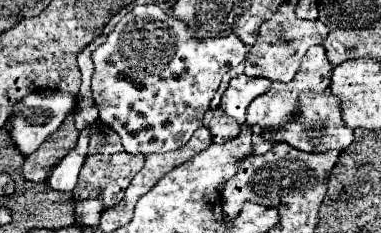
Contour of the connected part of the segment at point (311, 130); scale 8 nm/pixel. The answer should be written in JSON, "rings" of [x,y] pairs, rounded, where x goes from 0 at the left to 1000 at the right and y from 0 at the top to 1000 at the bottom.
{"rings":[[[864,382],[850,399],[798,399],[782,433],[782,494],[777,511],[745,536],[732,554],[698,554],[690,562],[690,579],[698,605],[719,605],[722,614],[745,609],[787,648],[835,648],[835,657],[850,657],[850,648],[903,648],[929,579],[924,579],[924,554],[919,545],[903,545],[898,528],[898,502],[892,502],[892,421],[882,416]]]}

